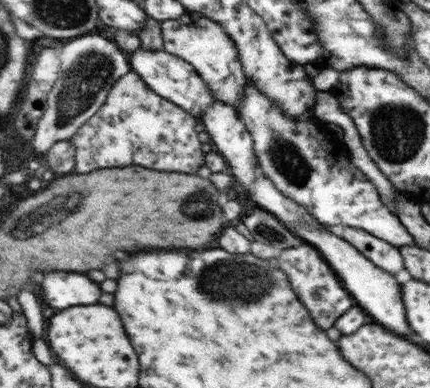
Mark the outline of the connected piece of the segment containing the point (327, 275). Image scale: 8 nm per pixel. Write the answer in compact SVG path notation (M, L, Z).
M310 245L289 247L283 249L276 259L278 259L278 269L282 269L283 273L290 273L290 281L294 281L294 289L302 293L302 301L306 301L306 309L314 313L314 321L318 321L322 329L332 327L334 319L354 305L350 293L346 292L345 286L340 285L332 267L320 257L320 253L314 247Z

